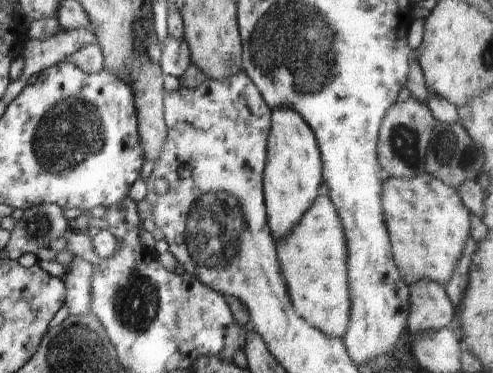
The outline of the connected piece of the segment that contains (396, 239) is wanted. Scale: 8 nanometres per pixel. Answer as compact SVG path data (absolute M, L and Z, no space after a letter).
M424 171L410 179L385 177L382 193L384 221L391 243L393 260L400 275L408 285L419 279L428 278L444 286L462 255L466 240L470 238L469 211L462 203L456 189Z

